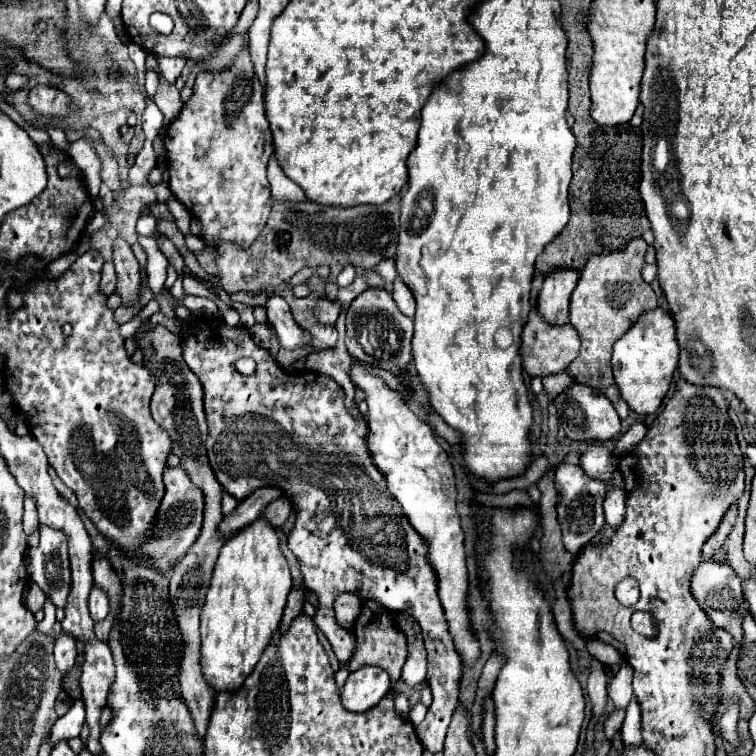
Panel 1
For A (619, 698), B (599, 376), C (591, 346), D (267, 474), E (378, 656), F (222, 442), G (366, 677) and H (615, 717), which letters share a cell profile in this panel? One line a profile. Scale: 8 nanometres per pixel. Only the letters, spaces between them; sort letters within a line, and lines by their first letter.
A
B C
D F
E
G
H

